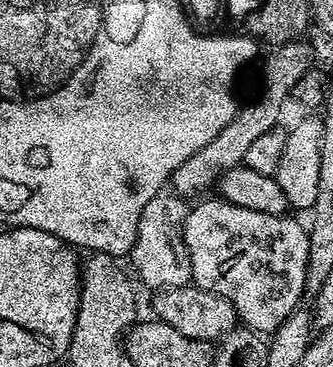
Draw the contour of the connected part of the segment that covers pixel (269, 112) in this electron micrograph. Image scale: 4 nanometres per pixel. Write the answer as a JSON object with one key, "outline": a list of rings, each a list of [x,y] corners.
{"outline":[[[286,40],[281,46],[274,46],[269,50],[270,54],[266,56],[265,63],[261,66],[261,91],[257,94],[254,102],[249,102],[238,109],[237,115],[207,144],[207,148],[199,148],[179,168],[175,168],[171,179],[172,193],[180,194],[182,198],[192,199],[192,194],[204,195],[208,186],[212,187],[221,175],[226,174],[231,168],[242,165],[247,156],[247,148],[251,148],[251,143],[258,136],[263,136],[263,132],[269,132],[275,128],[281,121],[281,109],[285,106],[285,101],[293,98],[293,89],[299,80],[314,65],[313,50],[305,40]]]}

